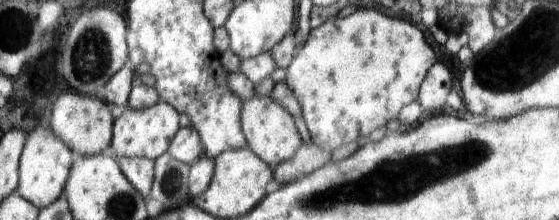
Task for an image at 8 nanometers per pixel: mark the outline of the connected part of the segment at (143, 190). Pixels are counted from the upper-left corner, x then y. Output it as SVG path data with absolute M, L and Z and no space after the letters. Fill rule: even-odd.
M112 146L104 150L104 155L110 155L112 159L117 159L119 166L123 170L123 174L136 190L144 196L149 197L152 189L152 182L155 181L155 162L150 158L118 156Z

